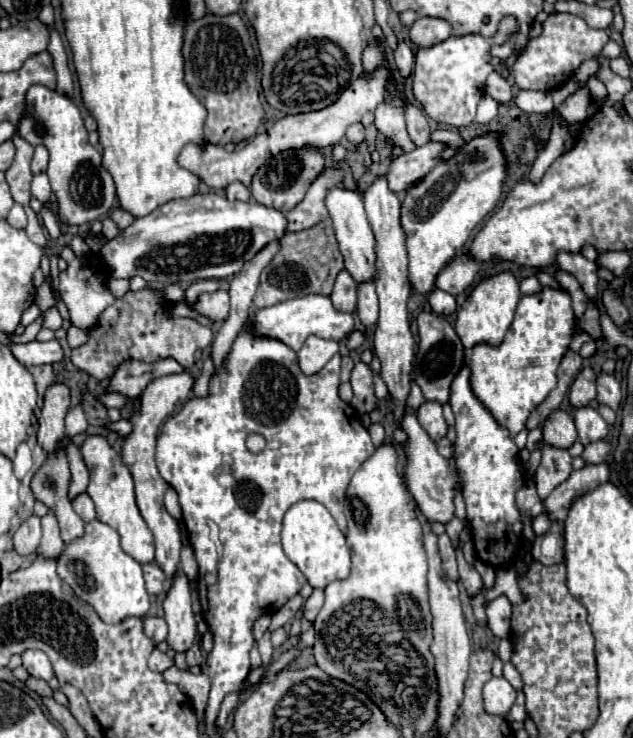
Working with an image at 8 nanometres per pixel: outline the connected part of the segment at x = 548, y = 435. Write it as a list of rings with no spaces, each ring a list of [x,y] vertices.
[[[556,409],[542,425],[542,433],[544,433],[544,441],[546,445],[552,445],[552,447],[558,447],[558,449],[568,449],[578,433],[576,433],[576,425],[570,417],[570,413],[562,411],[562,409]]]

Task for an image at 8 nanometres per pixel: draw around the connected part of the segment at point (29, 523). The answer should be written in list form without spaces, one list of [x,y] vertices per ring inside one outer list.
[[[32,515],[14,533],[14,549],[16,549],[16,553],[24,555],[24,557],[26,555],[34,555],[38,551],[40,537],[42,537],[40,519],[36,515]]]

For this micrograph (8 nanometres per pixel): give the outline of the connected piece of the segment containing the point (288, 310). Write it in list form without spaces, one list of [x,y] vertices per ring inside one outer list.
[[[308,295],[308,297],[296,297],[292,301],[284,301],[280,305],[272,305],[268,309],[258,309],[252,319],[252,331],[266,335],[266,337],[276,337],[284,341],[288,347],[292,347],[294,351],[298,351],[300,345],[310,335],[318,335],[318,337],[332,339],[332,341],[342,341],[354,331],[354,315],[338,311],[332,305],[330,297]]]

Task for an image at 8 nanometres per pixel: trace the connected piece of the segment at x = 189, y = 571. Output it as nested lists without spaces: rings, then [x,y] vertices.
[[[188,543],[182,545],[182,559],[180,559],[180,569],[184,571],[184,575],[188,577],[188,581],[192,583],[198,577],[198,563],[194,559],[194,551]]]

